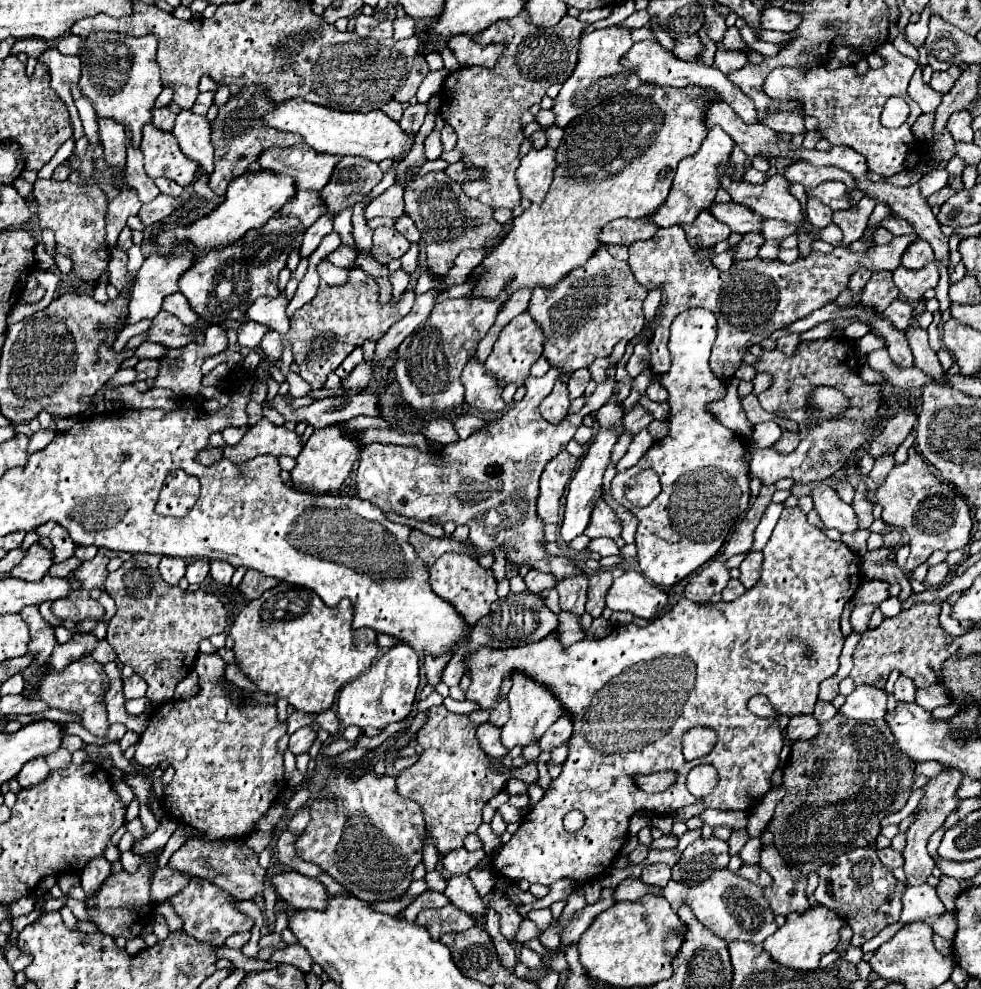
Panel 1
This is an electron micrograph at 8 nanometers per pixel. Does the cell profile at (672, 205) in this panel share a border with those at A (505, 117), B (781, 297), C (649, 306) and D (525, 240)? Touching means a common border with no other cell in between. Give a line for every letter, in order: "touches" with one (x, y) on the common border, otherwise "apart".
A: apart
B: touches (670, 225)
C: apart
D: touches (675, 173)

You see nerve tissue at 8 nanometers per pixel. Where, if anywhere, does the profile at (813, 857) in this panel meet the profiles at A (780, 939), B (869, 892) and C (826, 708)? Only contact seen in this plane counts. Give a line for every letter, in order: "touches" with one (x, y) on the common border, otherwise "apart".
A: apart
B: touches (841, 855)
C: touches (829, 719)

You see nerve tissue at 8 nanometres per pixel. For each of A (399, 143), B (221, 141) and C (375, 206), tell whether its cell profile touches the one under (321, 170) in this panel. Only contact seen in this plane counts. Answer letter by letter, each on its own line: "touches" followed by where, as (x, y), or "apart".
A: touches (321, 152)
B: touches (278, 147)
C: apart

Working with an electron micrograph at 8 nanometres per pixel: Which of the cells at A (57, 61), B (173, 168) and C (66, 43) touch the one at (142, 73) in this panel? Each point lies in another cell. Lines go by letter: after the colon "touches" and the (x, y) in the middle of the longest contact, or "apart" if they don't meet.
A: touches (80, 69)
B: touches (141, 132)
C: touches (80, 46)

